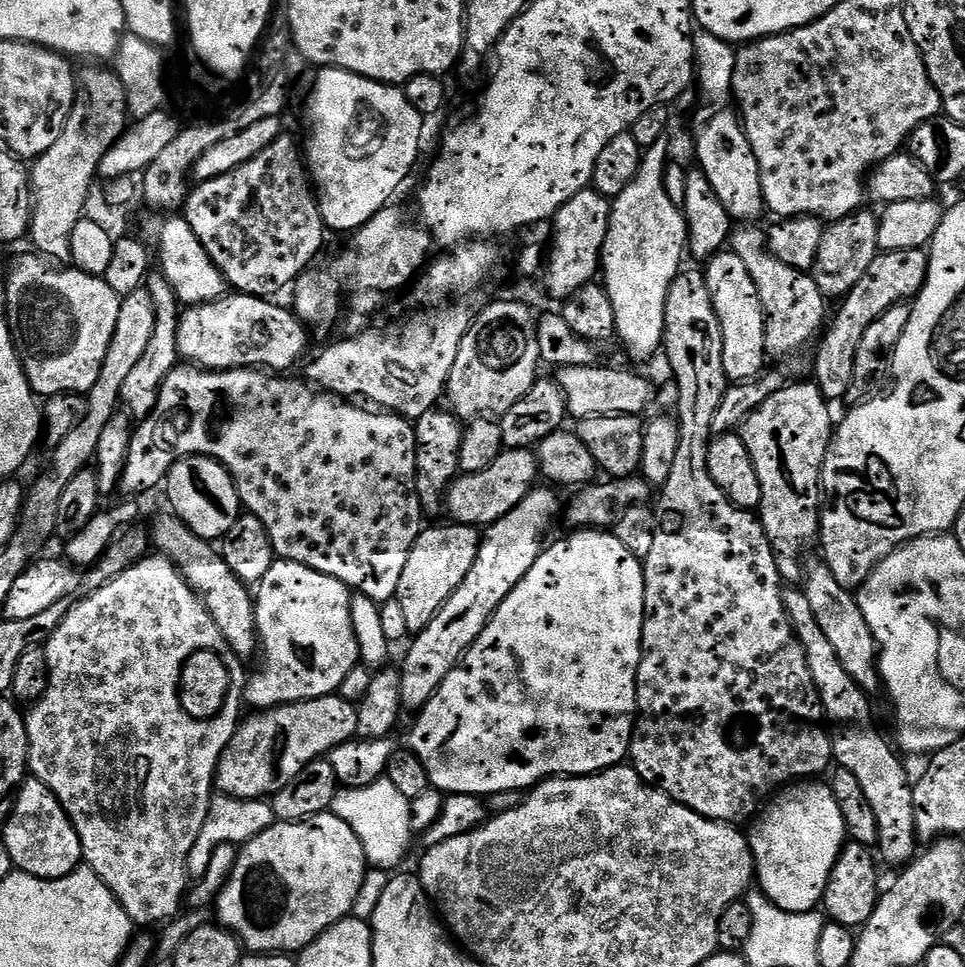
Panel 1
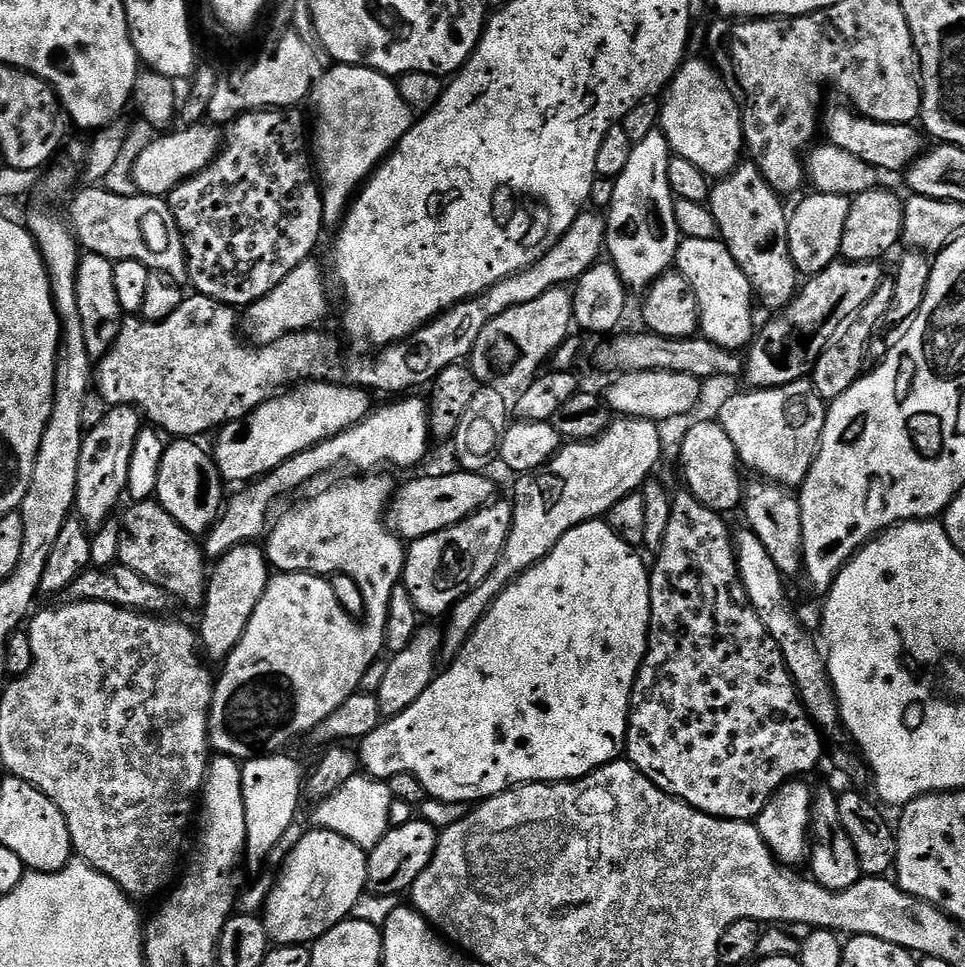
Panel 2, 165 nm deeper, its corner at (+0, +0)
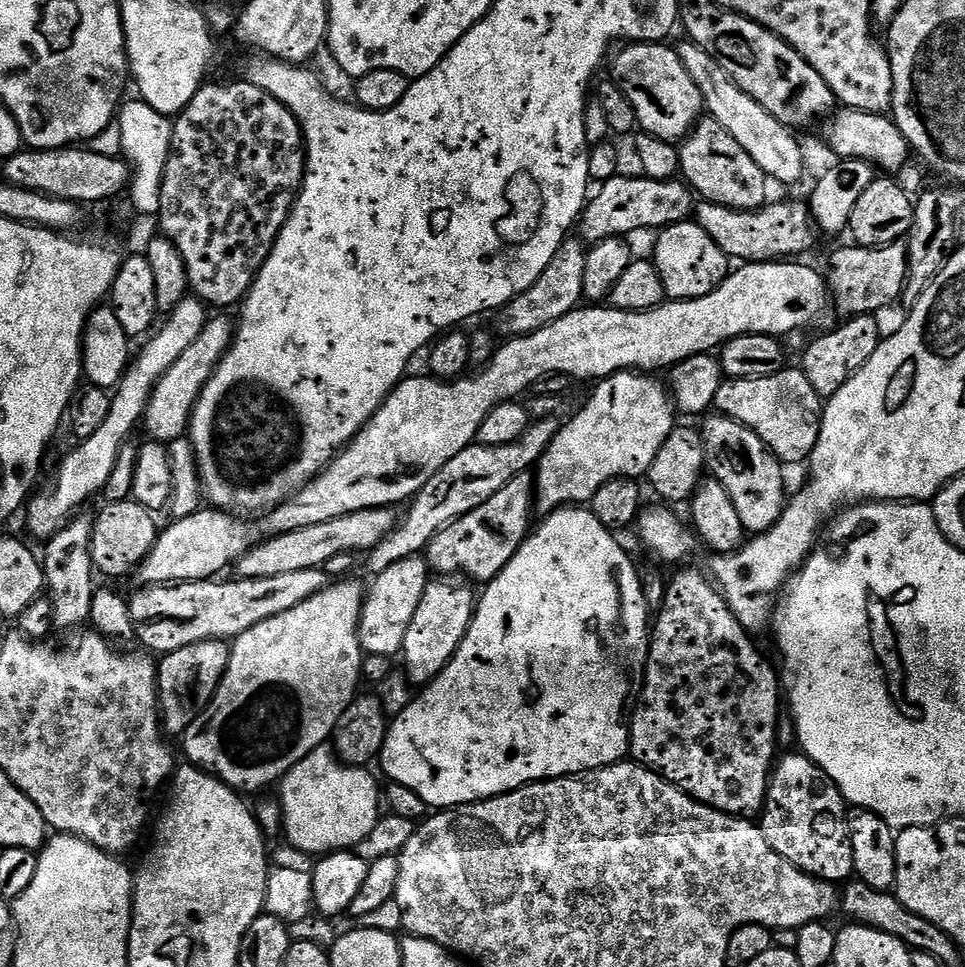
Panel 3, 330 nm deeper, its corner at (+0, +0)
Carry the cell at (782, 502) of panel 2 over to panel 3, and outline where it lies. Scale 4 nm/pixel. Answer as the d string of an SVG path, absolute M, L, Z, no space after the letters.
M712 414L707 417L702 435L704 437L704 463L711 479L716 480L730 494L730 502L738 509L738 518L749 533L763 534L780 520L786 507L784 496L784 472L781 461L742 422L728 416Z

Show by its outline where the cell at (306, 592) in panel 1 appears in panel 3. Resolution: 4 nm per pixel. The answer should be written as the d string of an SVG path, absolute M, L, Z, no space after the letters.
M336 582L323 588L318 594L314 594L314 598L306 598L306 602L298 602L298 606L294 606L294 610L286 610L286 614L278 614L274 618L258 622L258 626L254 626L236 637L231 645L232 653L230 662L226 666L226 674L222 678L214 698L208 703L208 709L184 731L182 737L184 752L188 755L185 757L197 768L211 772L228 787L236 789L241 794L260 792L263 788L270 787L272 783L275 785L277 782L283 781L284 775L298 762L302 762L302 758L306 758L313 750L327 745L331 741L336 726L342 718L342 710L346 710L348 703L358 695L359 688L356 687L362 684L362 669L366 655L364 647L360 644L360 621L358 619L358 609L363 605L366 595L365 589L363 587L360 589L356 584L340 583L344 582Z

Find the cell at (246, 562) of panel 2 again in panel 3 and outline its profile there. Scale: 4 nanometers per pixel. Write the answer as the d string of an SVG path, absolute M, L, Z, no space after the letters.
M203 640L169 652L159 661L160 722L169 737L183 737L184 731L208 709L226 674L231 653L227 640Z

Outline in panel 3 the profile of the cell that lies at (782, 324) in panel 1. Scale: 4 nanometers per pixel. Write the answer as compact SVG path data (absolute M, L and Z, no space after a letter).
M701 119L679 145L680 176L700 200L709 200L739 212L753 212L764 207L769 199L770 181L764 171L734 142L732 135L717 120Z

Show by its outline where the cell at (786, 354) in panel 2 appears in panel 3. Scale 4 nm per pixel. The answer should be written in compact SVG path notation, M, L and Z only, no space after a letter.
M904 242L888 244L885 248L840 248L832 256L826 271L829 293L840 300L853 300L864 314L880 314L883 308L899 301L908 281L908 245Z

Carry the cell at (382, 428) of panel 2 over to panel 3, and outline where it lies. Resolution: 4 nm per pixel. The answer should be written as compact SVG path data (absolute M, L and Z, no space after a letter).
M748 262L737 267L740 268L737 272L736 269L729 271L727 278L702 298L668 300L645 312L627 312L611 306L578 306L570 314L550 322L537 332L505 339L497 347L492 363L479 369L478 374L465 374L451 382L435 379L428 374L409 375L397 384L384 399L380 409L370 418L370 422L341 452L337 452L324 471L319 472L292 499L284 501L279 508L273 508L259 522L249 522L223 510L201 510L190 514L190 518L172 520L169 528L157 535L156 545L140 564L139 583L151 586L211 580L219 577L219 572L224 572L227 568L229 571L241 556L245 556L269 536L281 536L302 530L306 526L318 526L318 522L330 522L358 510L392 508L396 504L403 505L411 501L413 496L420 493L422 486L426 486L426 482L430 482L430 478L434 478L434 474L438 474L438 470L442 470L442 466L454 458L454 454L462 454L462 450L472 445L480 435L482 422L493 410L503 404L519 401L520 395L527 388L528 391L535 389L543 376L567 376L573 381L599 382L613 376L615 372L635 370L641 374L656 374L659 373L659 368L670 370L686 358L715 353L723 348L727 340L733 340L742 334L766 334L784 338L787 332L796 332L799 328L814 323L827 310L828 300L830 301L825 277L800 263L804 262Z

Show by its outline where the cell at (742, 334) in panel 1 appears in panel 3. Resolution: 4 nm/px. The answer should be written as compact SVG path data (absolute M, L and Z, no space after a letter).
M694 222L671 224L663 229L656 240L654 263L662 278L664 295L668 300L693 300L710 294L727 278L730 271L730 258Z

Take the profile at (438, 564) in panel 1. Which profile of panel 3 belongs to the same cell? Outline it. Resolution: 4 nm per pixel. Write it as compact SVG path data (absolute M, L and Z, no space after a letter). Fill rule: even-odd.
M531 471L518 474L490 502L482 502L478 510L470 510L450 526L446 526L428 544L426 559L433 573L444 578L461 577L469 581L492 580L514 558L516 551L524 545L530 535L528 523L534 517L534 476ZM469 576L469 577L468 577Z

